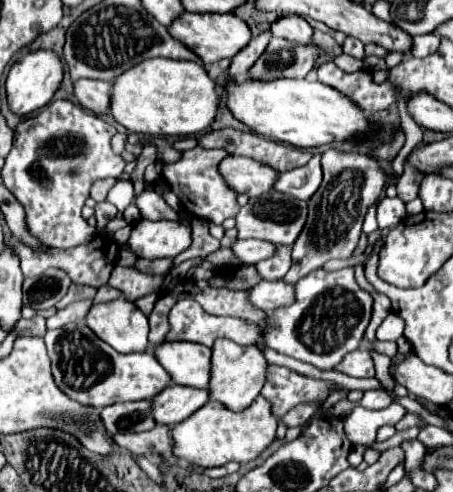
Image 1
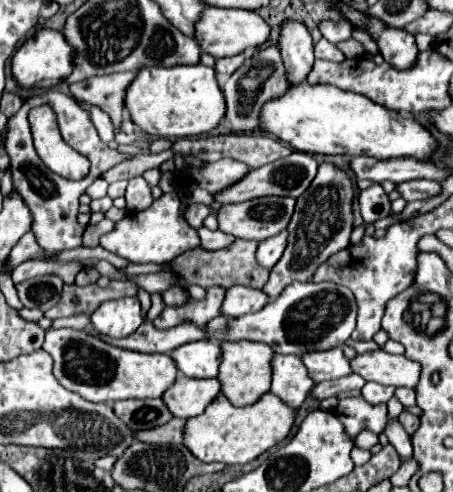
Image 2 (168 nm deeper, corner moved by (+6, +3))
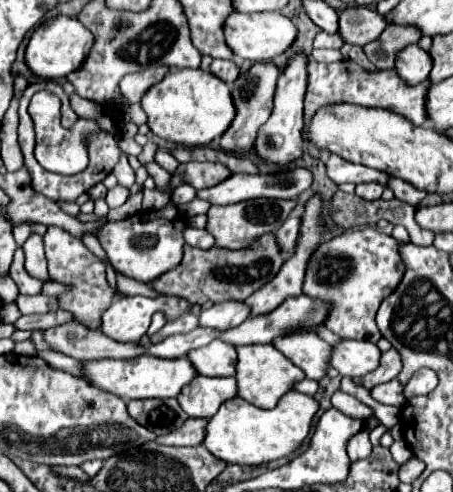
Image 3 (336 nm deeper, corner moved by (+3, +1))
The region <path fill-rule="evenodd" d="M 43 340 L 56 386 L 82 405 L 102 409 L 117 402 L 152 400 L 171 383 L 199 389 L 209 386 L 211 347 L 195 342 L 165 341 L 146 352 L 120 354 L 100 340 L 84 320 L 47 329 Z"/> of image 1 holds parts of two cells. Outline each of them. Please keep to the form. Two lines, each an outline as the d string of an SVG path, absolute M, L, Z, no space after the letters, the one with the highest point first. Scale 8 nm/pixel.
M84 320L47 329L43 340L56 386L79 404L102 409L117 402L152 400L171 384L170 376L152 350L131 354L115 352L88 328Z
M165 341L152 347L153 354L158 363L164 367L171 379L171 383L191 388L207 389L210 379L211 347L195 342Z

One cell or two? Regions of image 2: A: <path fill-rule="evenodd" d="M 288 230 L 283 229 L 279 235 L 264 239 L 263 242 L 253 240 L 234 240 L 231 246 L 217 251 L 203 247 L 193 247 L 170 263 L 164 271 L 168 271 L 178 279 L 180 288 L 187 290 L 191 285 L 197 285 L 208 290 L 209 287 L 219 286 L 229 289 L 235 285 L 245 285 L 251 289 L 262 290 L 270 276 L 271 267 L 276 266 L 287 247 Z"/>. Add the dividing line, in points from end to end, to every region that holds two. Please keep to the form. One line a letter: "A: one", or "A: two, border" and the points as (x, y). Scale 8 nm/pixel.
A: two, border (259, 242), (254, 254), (256, 261), (269, 270)

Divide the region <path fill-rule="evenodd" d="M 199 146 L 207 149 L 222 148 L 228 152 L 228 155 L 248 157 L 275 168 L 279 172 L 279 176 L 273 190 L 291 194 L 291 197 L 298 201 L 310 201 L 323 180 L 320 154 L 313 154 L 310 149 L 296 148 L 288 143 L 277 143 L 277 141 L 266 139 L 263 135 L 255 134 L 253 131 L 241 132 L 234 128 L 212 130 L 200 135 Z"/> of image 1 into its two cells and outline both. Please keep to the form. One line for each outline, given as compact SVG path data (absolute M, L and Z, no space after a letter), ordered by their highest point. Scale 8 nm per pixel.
M222 128L201 134L199 146L207 149L222 148L228 155L248 157L275 168L279 173L307 164L313 155L310 149L277 143L253 131L241 132L234 128Z
M313 154L307 164L279 173L273 190L279 193L291 194L298 201L310 201L323 180L321 170L321 155Z

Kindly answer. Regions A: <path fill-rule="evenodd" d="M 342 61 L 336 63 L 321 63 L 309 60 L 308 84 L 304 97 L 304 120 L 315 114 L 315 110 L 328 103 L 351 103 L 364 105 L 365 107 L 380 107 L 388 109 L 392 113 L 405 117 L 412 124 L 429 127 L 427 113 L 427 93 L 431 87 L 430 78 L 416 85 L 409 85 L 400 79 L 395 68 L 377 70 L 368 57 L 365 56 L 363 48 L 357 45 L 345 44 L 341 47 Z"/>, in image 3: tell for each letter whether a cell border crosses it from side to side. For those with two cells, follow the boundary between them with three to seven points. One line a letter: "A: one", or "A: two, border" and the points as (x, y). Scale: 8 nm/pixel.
A: two, border (343, 59), (355, 60), (367, 70), (377, 70)

